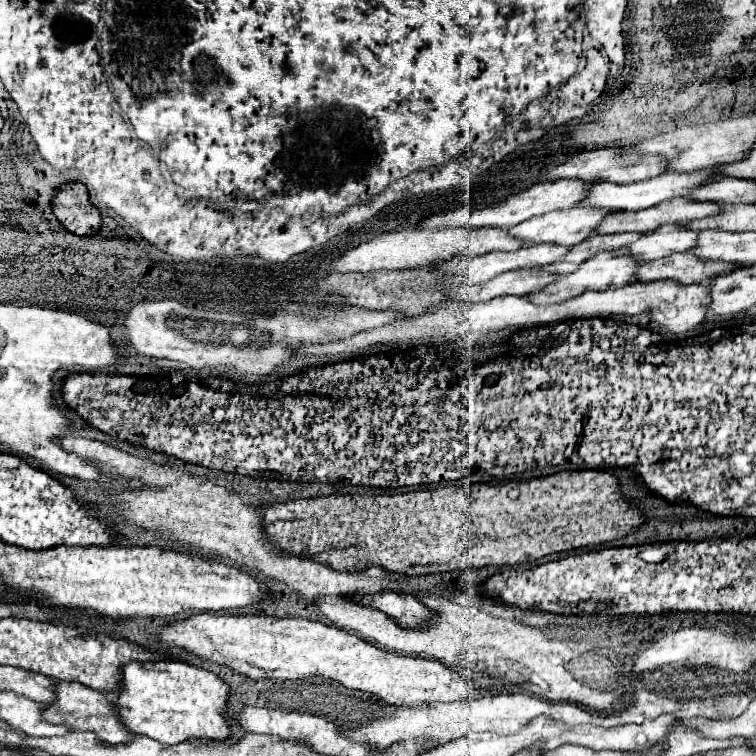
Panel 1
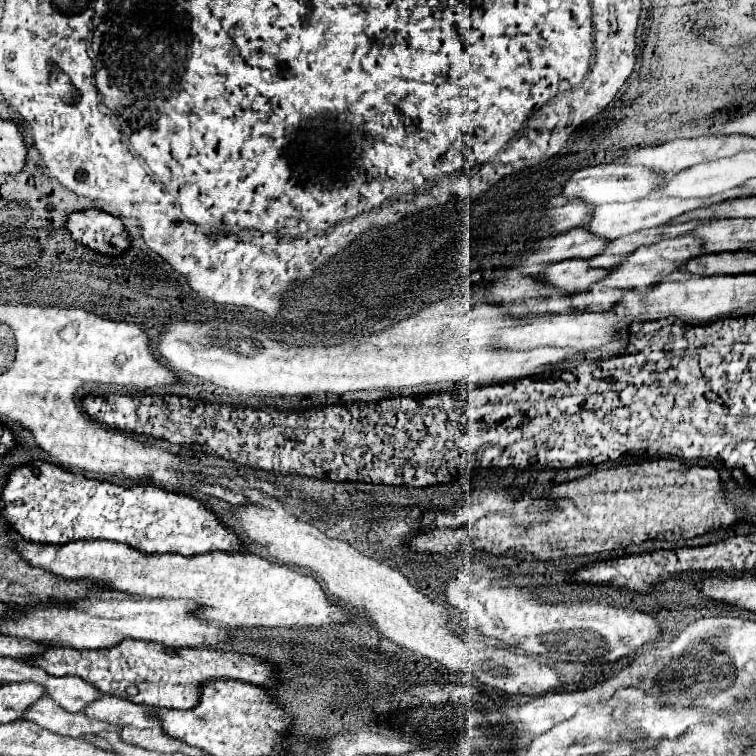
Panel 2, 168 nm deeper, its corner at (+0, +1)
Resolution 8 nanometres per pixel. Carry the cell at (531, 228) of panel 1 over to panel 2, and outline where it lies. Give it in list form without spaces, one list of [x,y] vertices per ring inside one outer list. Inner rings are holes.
[[[733,188],[733,190],[727,190],[727,192],[717,194],[717,196],[709,196],[709,198],[689,198],[689,200],[683,200],[683,198],[647,198],[647,200],[637,200],[637,202],[627,202],[627,204],[603,204],[603,206],[593,208],[593,218],[591,218],[589,224],[585,224],[585,228],[595,236],[615,240],[615,238],[621,238],[621,236],[627,236],[627,234],[633,234],[633,232],[639,232],[639,230],[669,224],[677,216],[691,212],[695,208],[705,208],[707,204],[713,206],[713,204],[719,204],[721,200],[725,202],[725,200],[731,200],[731,198],[745,198],[749,194],[751,194],[749,190]]]

